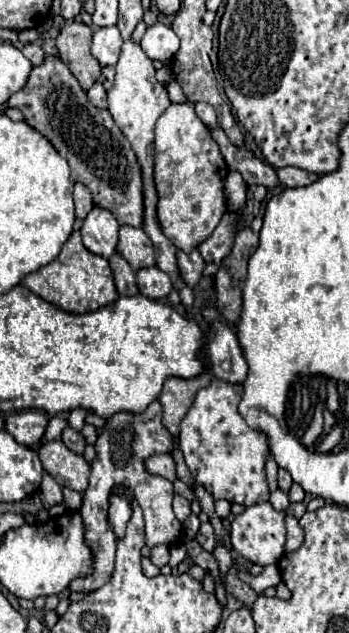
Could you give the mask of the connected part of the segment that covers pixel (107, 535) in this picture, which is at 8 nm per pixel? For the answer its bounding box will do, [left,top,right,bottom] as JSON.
[69,401,183,593]

